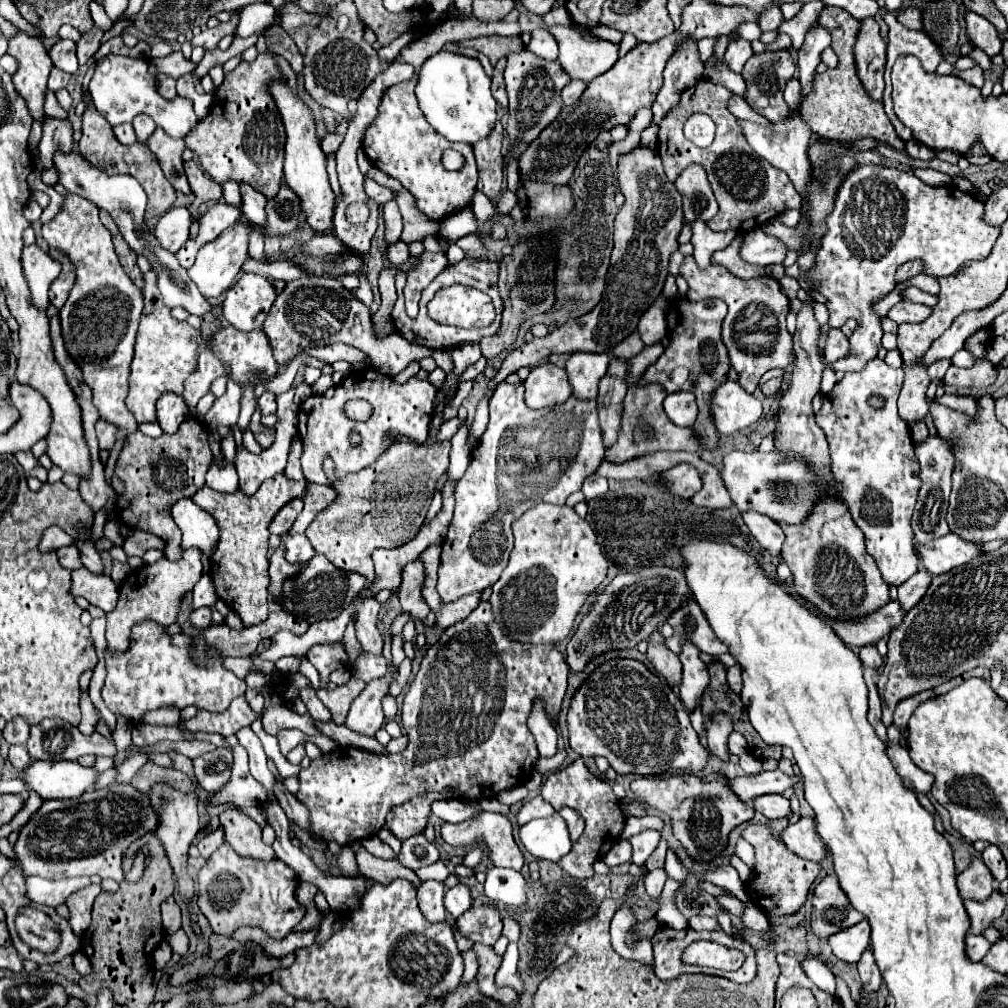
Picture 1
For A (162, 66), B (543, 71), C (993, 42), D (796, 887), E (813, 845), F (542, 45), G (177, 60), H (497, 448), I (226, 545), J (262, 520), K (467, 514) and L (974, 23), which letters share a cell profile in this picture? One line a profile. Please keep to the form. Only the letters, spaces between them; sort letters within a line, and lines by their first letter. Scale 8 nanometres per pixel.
A G
B
C L
D
E
F
H K
I J

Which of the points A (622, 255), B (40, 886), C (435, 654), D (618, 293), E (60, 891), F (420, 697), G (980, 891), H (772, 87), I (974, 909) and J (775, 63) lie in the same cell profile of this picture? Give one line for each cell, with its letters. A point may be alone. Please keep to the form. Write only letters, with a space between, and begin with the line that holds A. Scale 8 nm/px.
A D
B E
C F
G
H J
I

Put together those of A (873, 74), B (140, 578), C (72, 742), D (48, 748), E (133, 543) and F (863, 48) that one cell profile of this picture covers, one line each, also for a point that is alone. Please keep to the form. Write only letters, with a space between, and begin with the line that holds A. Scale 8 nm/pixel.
A F
B
C D
E

